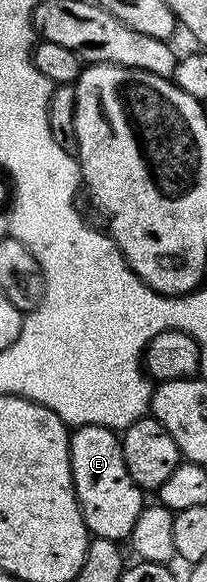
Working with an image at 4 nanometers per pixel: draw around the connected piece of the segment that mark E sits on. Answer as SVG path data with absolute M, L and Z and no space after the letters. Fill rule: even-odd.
M79 426L70 435L70 463L72 464L72 480L86 528L95 538L107 538L113 542L129 539L132 524L136 524L136 516L140 516L144 505L144 491L128 476L128 464L124 464L124 452L119 435L103 426Z

